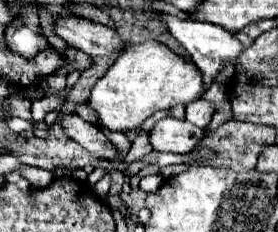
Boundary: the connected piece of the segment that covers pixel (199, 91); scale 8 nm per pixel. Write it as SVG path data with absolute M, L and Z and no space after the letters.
M145 41L131 45L129 51L123 51L111 69L93 85L89 95L89 105L99 115L99 125L111 131L127 131L141 127L141 123L159 109L173 105L187 105L203 97L205 85L199 67L173 53L167 45L159 41Z

